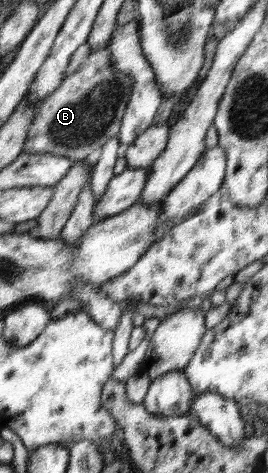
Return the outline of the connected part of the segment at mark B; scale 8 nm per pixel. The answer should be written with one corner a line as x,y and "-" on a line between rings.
106,48
86,57
76,73
64,79
48,99
40,103
35,121
30,126
23,153
53,154
69,157
75,163
100,152
109,139
119,135
127,105
134,89
133,79
117,72
111,65
111,52

